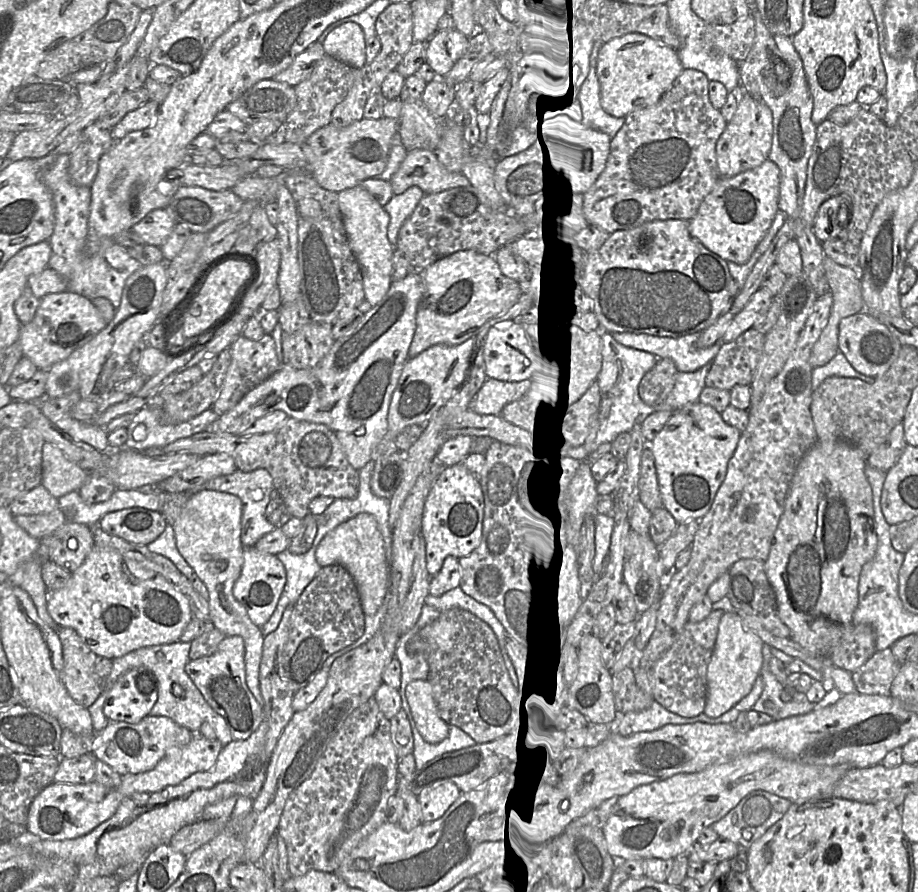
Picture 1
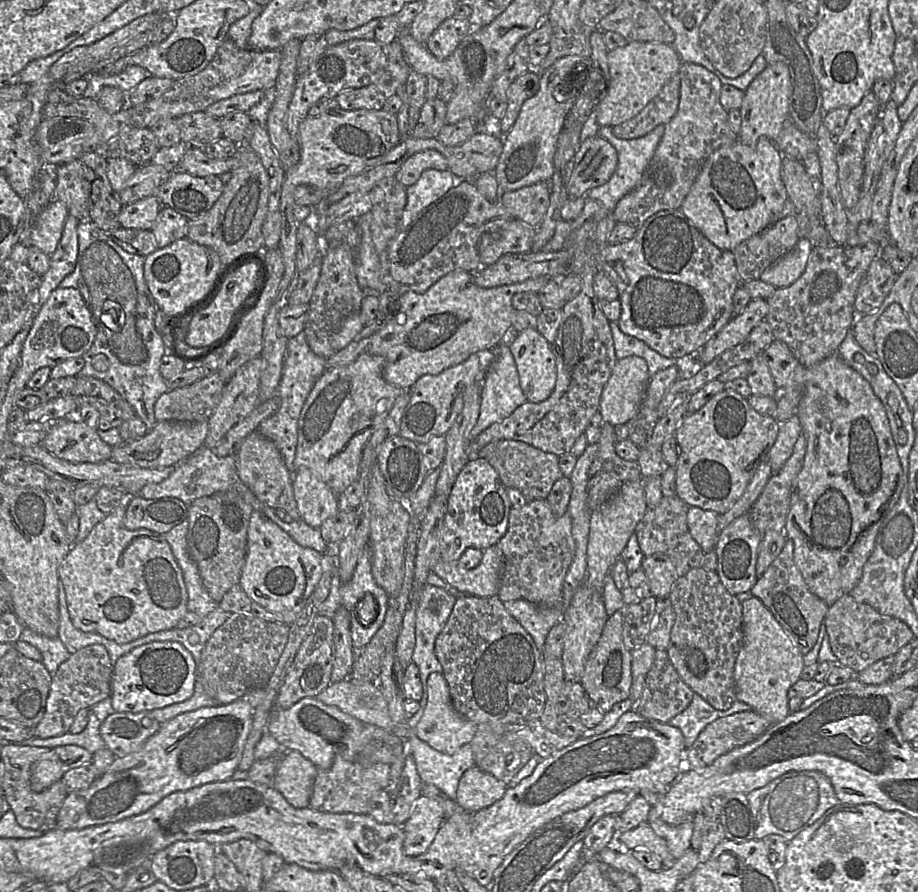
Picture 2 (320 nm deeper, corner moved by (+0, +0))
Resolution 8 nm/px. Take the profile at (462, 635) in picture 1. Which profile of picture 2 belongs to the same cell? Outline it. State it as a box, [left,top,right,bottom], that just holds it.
[435,596,544,733]

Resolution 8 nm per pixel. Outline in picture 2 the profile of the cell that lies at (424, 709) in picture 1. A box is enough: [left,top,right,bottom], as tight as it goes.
[414,672,478,754]

